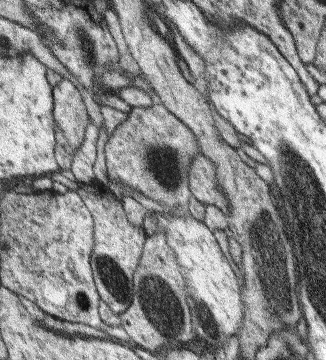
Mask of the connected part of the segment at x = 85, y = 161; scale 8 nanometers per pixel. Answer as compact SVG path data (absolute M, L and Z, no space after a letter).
M89 123L84 133L84 141L82 145L76 149L74 159L72 159L72 167L70 172L76 177L76 181L84 184L90 184L94 177L94 163L98 157L98 137L100 137L100 128L96 123Z

